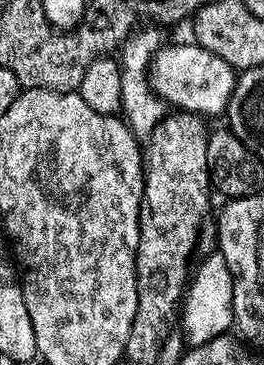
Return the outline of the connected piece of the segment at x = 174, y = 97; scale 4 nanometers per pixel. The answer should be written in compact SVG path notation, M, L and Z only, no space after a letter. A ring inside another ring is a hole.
M196 44L162 45L149 64L149 86L153 93L170 107L187 114L224 115L229 109L231 92L236 83L237 74L233 66L227 64L227 60L215 56L215 52L207 52L207 48Z

